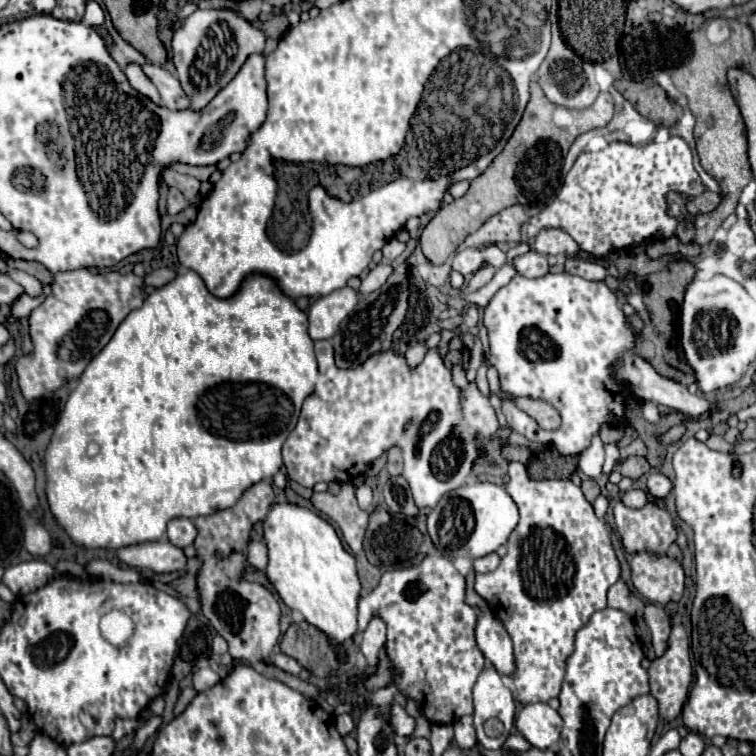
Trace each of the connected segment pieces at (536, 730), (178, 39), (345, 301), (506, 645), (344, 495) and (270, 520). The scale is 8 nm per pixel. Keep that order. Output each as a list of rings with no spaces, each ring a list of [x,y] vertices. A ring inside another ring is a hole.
[[[533,703],[521,707],[515,725],[519,733],[537,749],[549,749],[559,741],[563,721],[547,703]]]
[[[197,9],[183,19],[181,29],[173,33],[171,51],[177,79],[189,97],[189,109],[201,111],[241,69],[253,53],[263,53],[265,35],[231,9]],[[215,29],[223,29],[221,35]]]
[[[343,287],[333,291],[331,295],[315,299],[309,307],[309,335],[311,339],[331,339],[339,323],[353,311],[357,305],[357,291],[351,287]]]
[[[483,613],[475,629],[477,645],[483,651],[485,659],[493,663],[499,675],[513,675],[515,657],[511,637],[505,631],[503,623],[493,613]]]
[[[343,483],[339,495],[313,493],[309,501],[317,511],[327,513],[339,525],[343,539],[353,553],[363,551],[363,537],[365,537],[369,513],[359,509],[353,483]]]
[[[273,505],[263,523],[263,531],[263,541],[269,549],[267,577],[283,603],[299,611],[307,623],[325,633],[333,645],[343,647],[357,631],[361,581],[353,555],[345,551],[335,529],[325,519],[301,505]]]

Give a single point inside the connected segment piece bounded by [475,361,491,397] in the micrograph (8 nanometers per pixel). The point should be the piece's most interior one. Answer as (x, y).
(481, 381)

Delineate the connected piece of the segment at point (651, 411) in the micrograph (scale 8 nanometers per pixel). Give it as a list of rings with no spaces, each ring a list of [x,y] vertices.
[[[645,401],[643,407],[641,407],[641,413],[643,413],[643,419],[649,421],[649,423],[659,421],[659,411],[657,411],[657,405],[653,401]]]

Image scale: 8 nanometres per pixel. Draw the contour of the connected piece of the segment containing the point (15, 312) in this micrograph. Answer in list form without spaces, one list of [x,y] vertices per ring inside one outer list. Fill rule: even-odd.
[[[45,285],[43,287],[43,295],[39,297],[39,299],[33,299],[33,297],[29,297],[29,295],[21,295],[13,305],[11,305],[11,311],[9,311],[9,321],[13,321],[13,323],[17,323],[19,319],[23,319],[23,317],[27,317],[35,307],[39,307],[41,305],[41,301],[45,299],[45,295],[49,293],[51,289],[49,289],[49,285]]]

